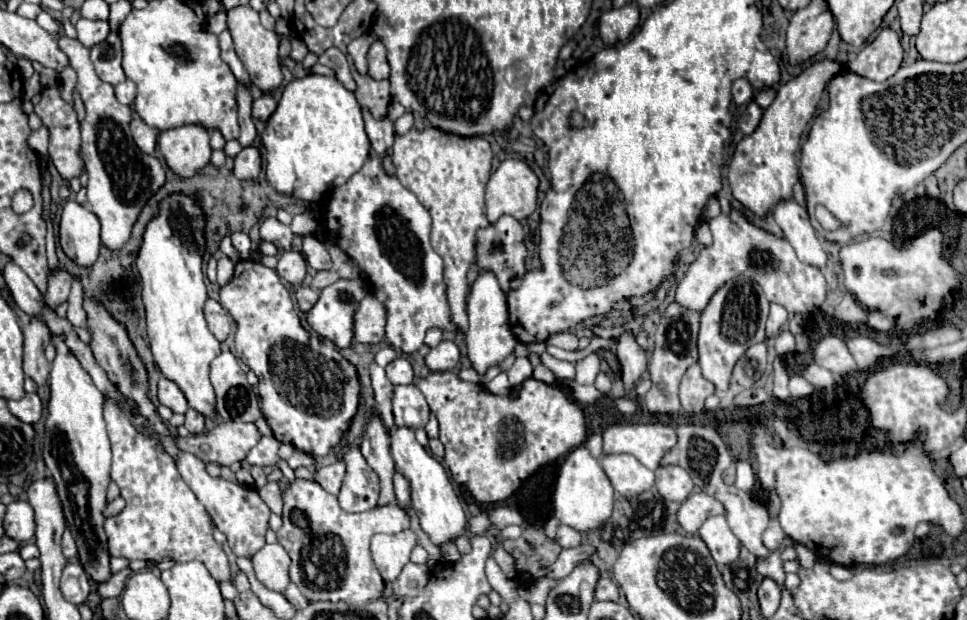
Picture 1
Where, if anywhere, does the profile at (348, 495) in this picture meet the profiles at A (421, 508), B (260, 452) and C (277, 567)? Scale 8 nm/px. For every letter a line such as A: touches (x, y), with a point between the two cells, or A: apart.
A: apart
B: apart
C: apart

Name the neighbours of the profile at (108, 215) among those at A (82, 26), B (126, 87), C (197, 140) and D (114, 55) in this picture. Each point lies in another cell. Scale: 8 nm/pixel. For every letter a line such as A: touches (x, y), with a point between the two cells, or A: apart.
A: touches (82, 44)
B: touches (119, 101)
C: touches (161, 159)
D: touches (96, 73)

